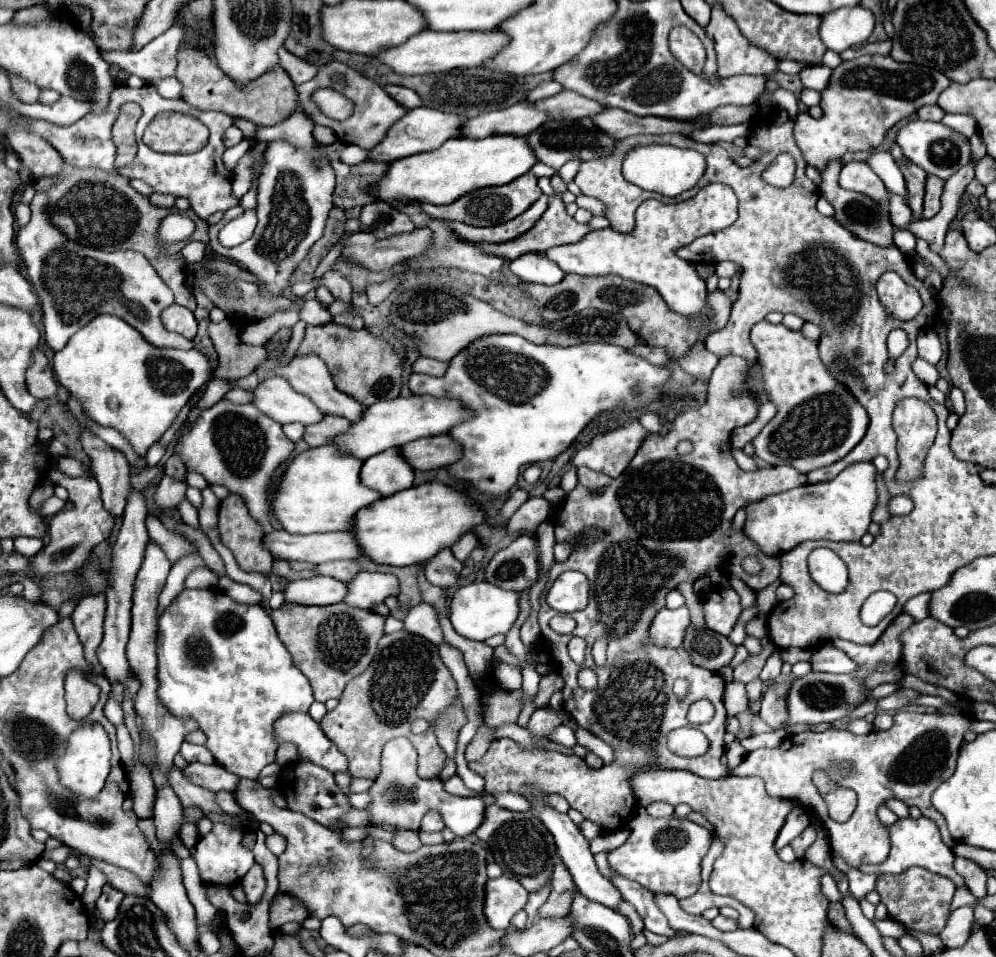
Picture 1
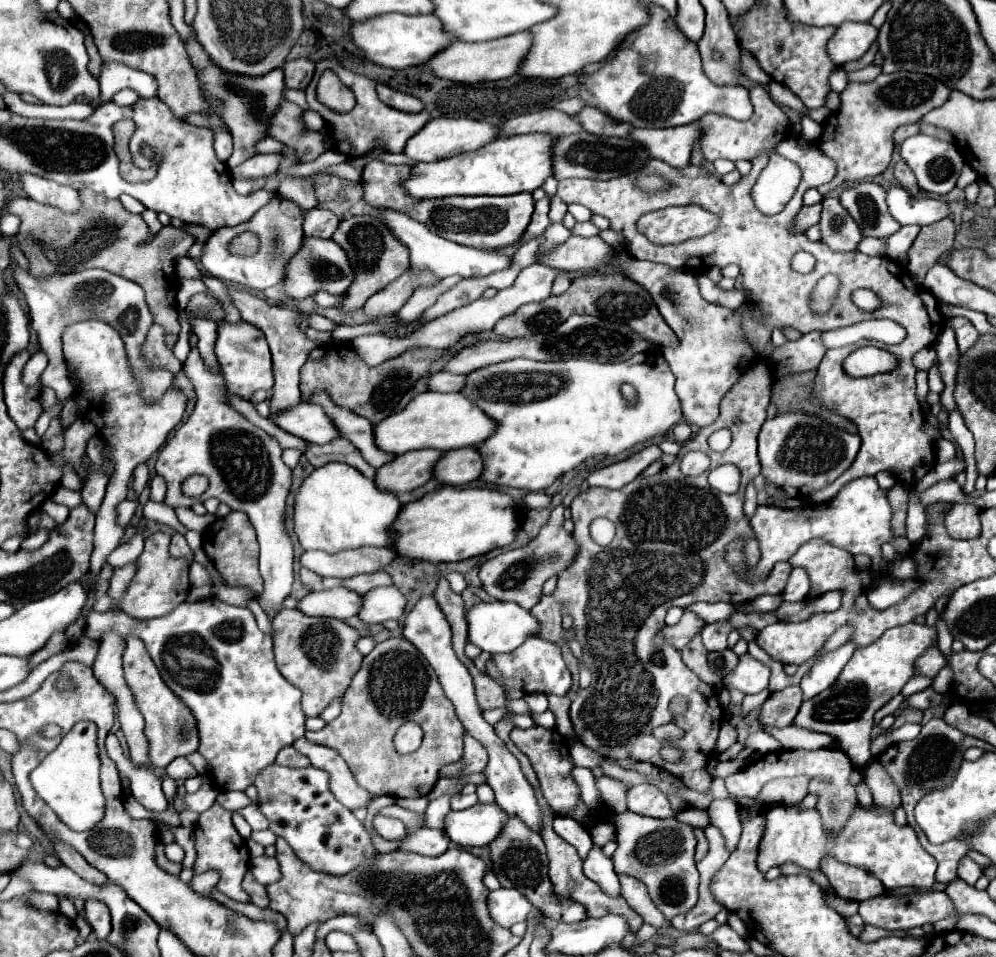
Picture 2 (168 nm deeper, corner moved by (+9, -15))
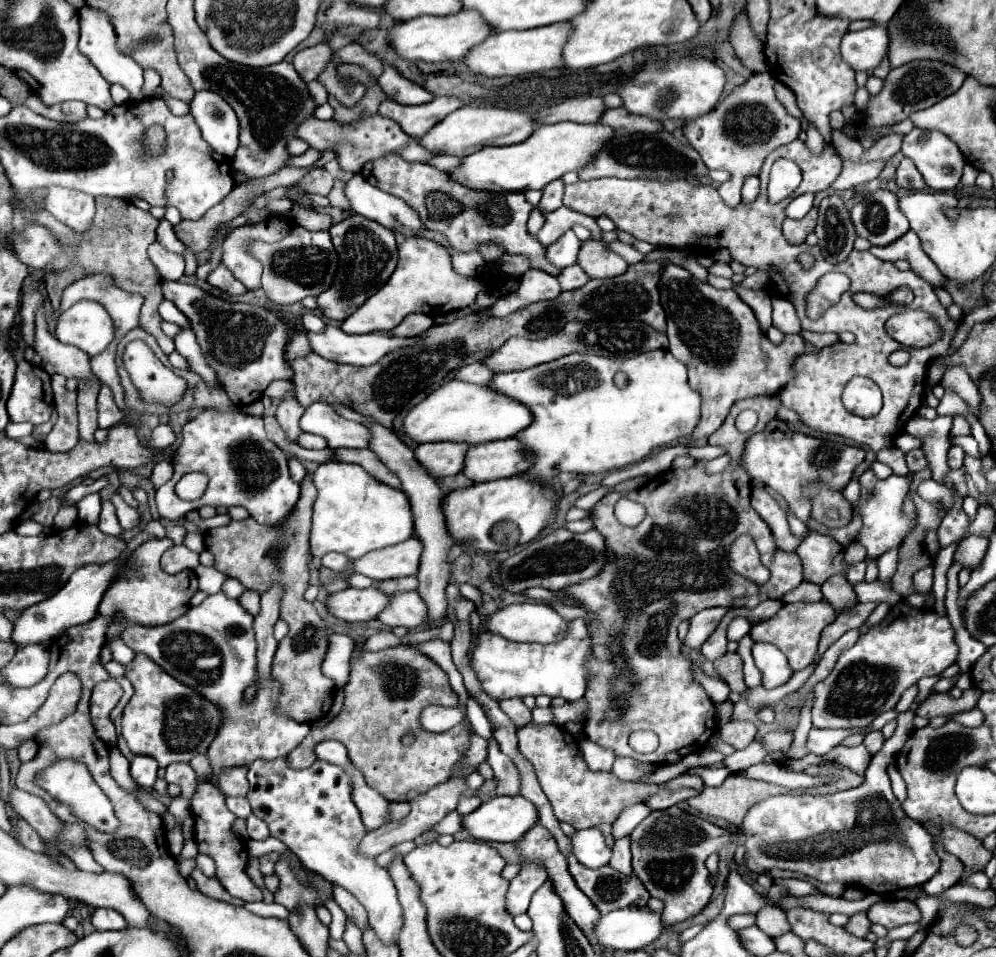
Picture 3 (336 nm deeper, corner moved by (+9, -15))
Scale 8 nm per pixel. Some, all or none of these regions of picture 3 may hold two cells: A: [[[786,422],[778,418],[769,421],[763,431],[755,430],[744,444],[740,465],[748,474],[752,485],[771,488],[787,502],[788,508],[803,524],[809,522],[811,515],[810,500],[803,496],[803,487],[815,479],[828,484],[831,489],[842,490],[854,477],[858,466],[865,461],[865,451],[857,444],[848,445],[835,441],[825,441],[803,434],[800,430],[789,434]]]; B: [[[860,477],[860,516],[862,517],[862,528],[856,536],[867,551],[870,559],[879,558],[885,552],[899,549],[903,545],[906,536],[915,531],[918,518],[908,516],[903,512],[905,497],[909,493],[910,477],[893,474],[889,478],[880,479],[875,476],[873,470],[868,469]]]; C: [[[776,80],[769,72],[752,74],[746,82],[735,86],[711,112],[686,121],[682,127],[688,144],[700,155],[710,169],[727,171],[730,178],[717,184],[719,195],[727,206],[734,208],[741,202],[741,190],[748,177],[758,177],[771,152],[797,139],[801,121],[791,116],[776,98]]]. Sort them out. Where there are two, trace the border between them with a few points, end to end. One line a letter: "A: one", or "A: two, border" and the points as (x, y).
A: one
B: one
C: one

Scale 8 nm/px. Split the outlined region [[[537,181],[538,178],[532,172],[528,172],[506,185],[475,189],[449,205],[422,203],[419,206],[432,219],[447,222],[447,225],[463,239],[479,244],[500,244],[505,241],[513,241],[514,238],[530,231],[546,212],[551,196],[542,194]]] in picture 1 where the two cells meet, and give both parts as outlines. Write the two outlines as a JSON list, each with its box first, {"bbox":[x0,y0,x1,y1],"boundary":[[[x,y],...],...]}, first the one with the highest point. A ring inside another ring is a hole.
[{"bbox":[419,172,542,228],"boundary":[[[528,172],[506,185],[475,189],[471,193],[462,195],[457,201],[449,203],[449,205],[422,203],[419,206],[432,219],[467,223],[468,225],[481,228],[492,227],[521,216],[534,202],[538,201],[538,198],[542,196],[542,191],[539,189],[537,181],[538,178],[532,172]]]},{"bbox":[447,194,551,244],"boundary":[[[542,194],[538,201],[534,202],[521,216],[500,225],[481,228],[455,221],[448,221],[447,225],[463,239],[479,244],[500,244],[505,241],[513,241],[514,238],[527,233],[533,225],[538,223],[539,218],[542,218],[542,214],[546,212],[549,199],[551,196]]]}]

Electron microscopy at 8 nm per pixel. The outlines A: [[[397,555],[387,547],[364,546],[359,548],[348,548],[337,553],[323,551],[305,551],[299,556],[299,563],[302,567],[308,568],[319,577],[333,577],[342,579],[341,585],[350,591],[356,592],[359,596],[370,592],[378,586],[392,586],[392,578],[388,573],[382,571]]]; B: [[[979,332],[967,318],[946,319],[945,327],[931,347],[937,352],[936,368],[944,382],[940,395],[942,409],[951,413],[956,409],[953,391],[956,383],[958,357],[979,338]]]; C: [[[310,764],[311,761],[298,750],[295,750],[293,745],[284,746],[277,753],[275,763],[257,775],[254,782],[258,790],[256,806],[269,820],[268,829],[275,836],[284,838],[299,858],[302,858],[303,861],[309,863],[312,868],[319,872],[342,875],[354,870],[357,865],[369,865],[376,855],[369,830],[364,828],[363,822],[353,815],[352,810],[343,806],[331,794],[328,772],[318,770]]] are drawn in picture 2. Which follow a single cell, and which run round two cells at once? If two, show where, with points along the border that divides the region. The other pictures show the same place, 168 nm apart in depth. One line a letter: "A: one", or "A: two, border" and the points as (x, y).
A: two, border (381, 571), (357, 573), (342, 579)
B: two, border (945, 326), (947, 325), (953, 331), (960, 352)
C: two, border (274, 763), (288, 767), (305, 767), (310, 765)

